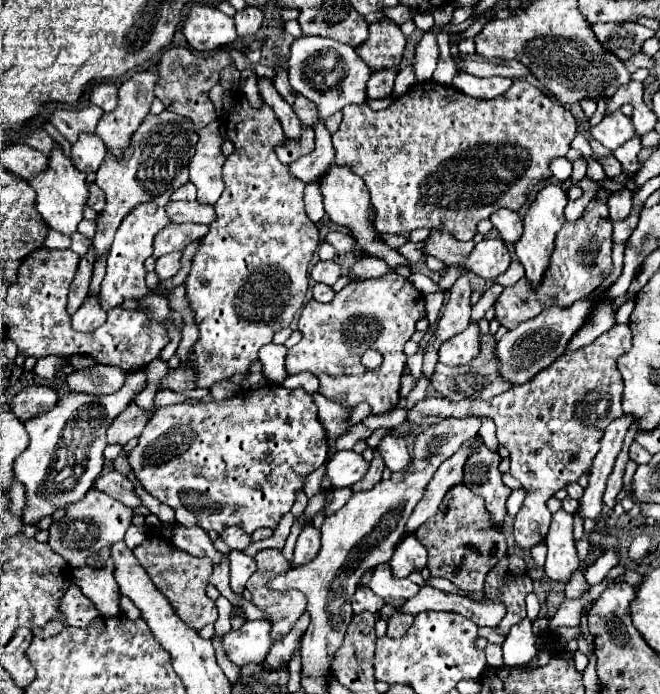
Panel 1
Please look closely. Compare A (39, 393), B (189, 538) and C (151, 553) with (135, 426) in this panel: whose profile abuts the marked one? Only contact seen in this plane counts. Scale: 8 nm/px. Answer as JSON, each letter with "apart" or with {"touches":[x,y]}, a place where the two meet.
{"A":"apart","B":"apart","C":"apart"}

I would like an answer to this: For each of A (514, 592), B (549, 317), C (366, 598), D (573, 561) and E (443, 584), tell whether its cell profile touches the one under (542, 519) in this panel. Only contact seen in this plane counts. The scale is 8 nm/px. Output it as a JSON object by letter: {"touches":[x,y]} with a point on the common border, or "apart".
{"A":"apart","B":{"touches":[541,371]},"C":"apart","D":{"touches":[548,527]},"E":"apart"}

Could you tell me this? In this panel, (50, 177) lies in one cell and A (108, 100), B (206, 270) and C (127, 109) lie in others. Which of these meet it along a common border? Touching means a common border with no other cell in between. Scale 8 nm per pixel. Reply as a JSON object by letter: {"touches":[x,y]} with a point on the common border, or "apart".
{"A":"apart","B":"apart","C":"apart"}

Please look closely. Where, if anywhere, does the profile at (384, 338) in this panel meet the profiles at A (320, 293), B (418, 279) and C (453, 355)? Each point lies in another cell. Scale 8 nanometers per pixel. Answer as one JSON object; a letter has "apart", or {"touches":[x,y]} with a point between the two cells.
{"A":{"touches":[324,302]},"B":{"touches":[415,287]},"C":"apart"}

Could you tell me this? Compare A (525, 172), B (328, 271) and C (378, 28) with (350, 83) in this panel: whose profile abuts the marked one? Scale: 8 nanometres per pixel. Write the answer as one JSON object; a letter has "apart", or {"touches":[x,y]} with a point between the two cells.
{"A":{"touches":[353,104]},"B":"apart","C":{"touches":[362,59]}}

